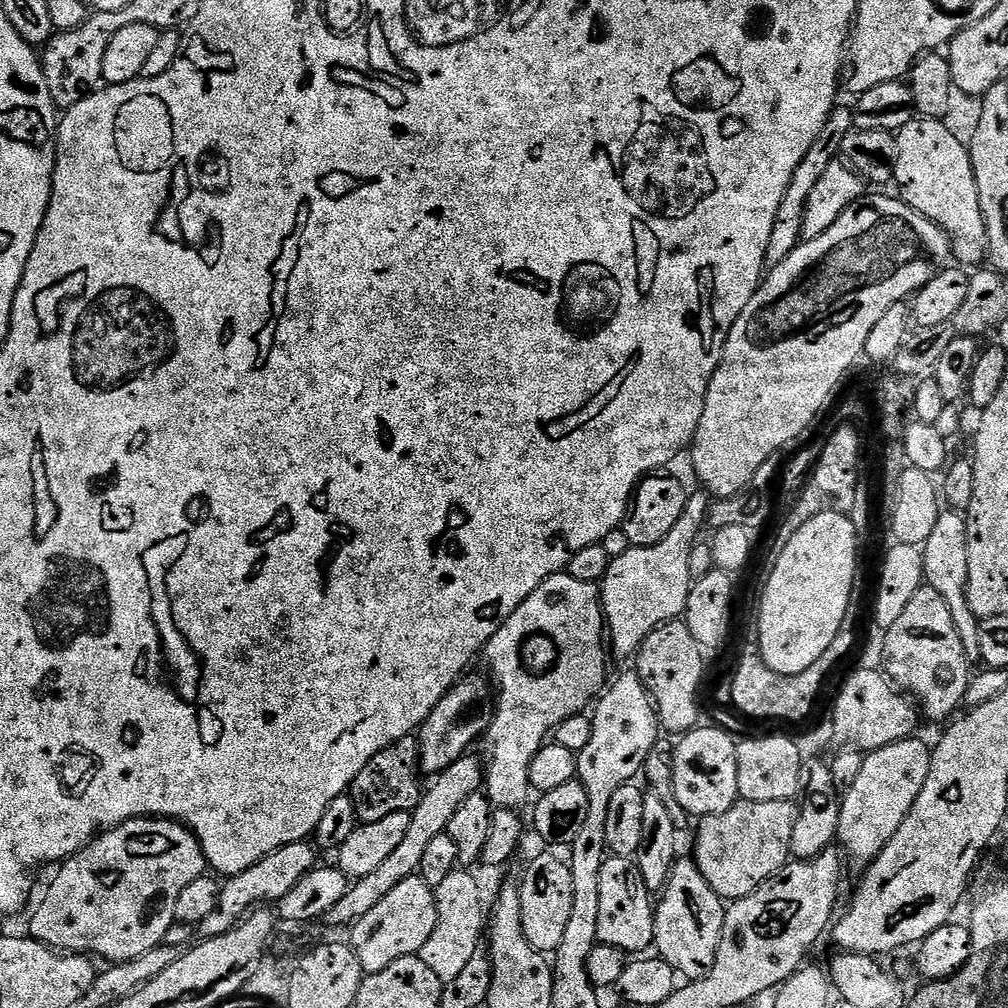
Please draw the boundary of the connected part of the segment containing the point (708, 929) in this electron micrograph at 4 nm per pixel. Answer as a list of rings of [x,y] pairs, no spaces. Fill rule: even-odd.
[[[677,859],[676,865],[672,867],[670,878],[664,883],[664,890],[659,893],[654,907],[656,910],[654,948],[660,959],[665,960],[685,981],[700,980],[706,974],[710,974],[710,966],[714,966],[714,958],[718,954],[718,942],[722,938],[726,904],[712,889],[710,882],[702,878],[695,859]]]

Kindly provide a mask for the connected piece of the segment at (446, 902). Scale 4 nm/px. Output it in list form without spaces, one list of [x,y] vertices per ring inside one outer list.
[[[457,868],[434,890],[438,922],[435,923],[434,933],[430,934],[429,941],[418,953],[420,960],[438,975],[443,984],[458,977],[472,955],[479,951],[486,926],[486,900],[484,904],[480,884],[468,872],[471,871]]]

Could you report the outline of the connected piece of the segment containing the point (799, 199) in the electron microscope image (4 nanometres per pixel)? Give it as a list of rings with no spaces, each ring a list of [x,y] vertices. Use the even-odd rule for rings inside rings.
[[[851,107],[833,108],[826,126],[822,128],[822,134],[814,140],[814,146],[806,152],[806,158],[798,162],[798,170],[794,170],[794,178],[790,178],[790,186],[786,186],[786,194],[782,198],[782,206],[778,206],[778,214],[774,218],[774,230],[770,230],[770,242],[766,242],[766,254],[764,255],[765,265],[769,269],[778,266],[778,262],[786,262],[790,254],[804,240],[804,219],[810,198],[814,194],[814,186],[826,174],[827,168],[840,156],[840,147],[846,138],[854,130],[854,112]]]

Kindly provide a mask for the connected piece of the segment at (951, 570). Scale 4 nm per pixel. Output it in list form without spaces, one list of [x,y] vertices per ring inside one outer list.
[[[941,511],[938,522],[934,522],[934,531],[922,545],[924,554],[924,579],[927,587],[938,590],[942,598],[946,598],[946,606],[950,609],[950,618],[954,618],[954,626],[962,638],[964,653],[969,661],[981,659],[978,646],[980,620],[970,610],[968,601],[968,567],[970,566],[970,550],[968,549],[968,522],[959,511]]]

